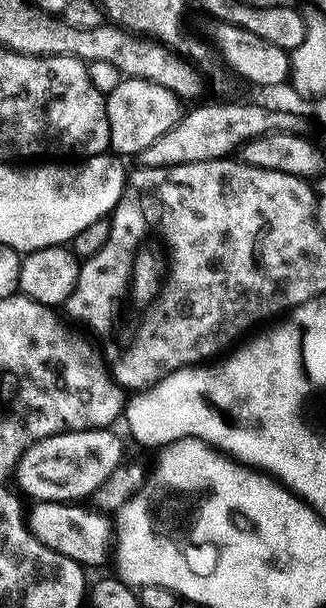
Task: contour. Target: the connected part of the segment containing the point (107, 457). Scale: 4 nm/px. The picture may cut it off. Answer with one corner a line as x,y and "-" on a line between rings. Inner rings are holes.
106,428
63,432
36,442
25,450
25,454
17,462
16,485
37,502
77,504
82,500
92,499
97,489
126,461
125,446
115,431
116,429

